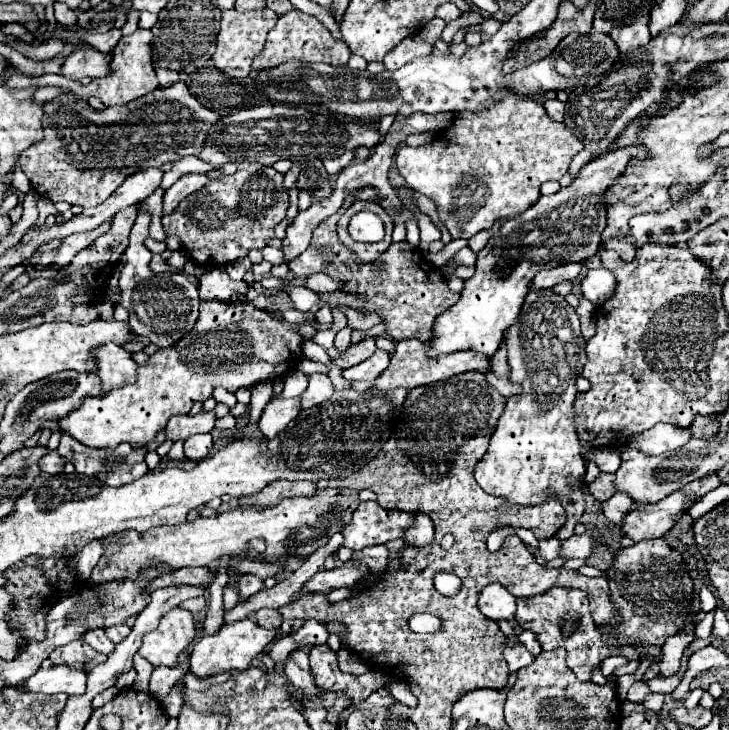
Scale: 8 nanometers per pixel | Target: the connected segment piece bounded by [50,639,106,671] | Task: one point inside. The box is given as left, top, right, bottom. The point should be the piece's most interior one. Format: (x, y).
(78, 654)

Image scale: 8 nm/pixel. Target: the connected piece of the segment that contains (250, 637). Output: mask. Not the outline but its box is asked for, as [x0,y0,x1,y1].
[190,619,276,677]

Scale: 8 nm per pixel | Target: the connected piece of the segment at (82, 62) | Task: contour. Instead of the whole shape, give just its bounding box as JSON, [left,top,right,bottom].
[60,47,110,81]

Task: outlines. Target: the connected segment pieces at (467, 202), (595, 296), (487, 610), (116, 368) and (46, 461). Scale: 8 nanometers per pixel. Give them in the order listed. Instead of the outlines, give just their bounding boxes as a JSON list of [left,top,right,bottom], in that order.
[[396,93,584,239],[582,269,616,305],[478,583,516,621],[90,343,136,395],[40,451,66,473]]

